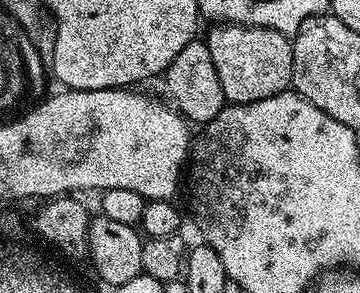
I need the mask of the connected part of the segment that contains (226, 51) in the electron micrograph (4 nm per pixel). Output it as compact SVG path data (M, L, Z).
M222 24L214 26L204 43L208 46L208 54L212 54L212 63L216 66L216 75L220 78L220 87L224 89L224 98L232 104L251 104L264 98L272 98L276 94L287 91L291 87L294 71L292 70L291 37L280 34L276 30L244 26L243 24Z

